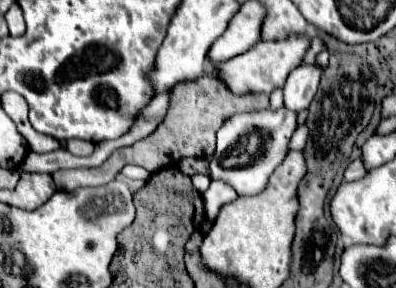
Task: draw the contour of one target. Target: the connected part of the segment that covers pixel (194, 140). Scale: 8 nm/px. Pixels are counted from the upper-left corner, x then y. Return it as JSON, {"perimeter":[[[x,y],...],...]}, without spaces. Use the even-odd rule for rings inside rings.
{"perimeter":[[[212,72],[196,80],[196,84],[188,84],[188,88],[174,88],[170,94],[170,106],[166,110],[166,116],[162,124],[144,140],[116,150],[102,166],[92,170],[74,170],[72,172],[72,186],[106,186],[110,184],[122,166],[136,164],[150,172],[156,172],[166,166],[176,166],[182,158],[194,156],[194,158],[210,158],[216,150],[216,130],[234,114],[242,112],[260,112],[268,108],[268,96],[252,94],[252,96],[236,96],[228,92],[228,88],[222,88],[220,98],[220,82],[212,80]],[[174,142],[174,148],[172,148]]]}

